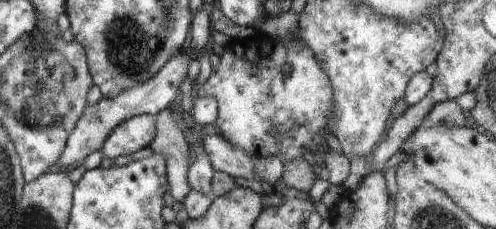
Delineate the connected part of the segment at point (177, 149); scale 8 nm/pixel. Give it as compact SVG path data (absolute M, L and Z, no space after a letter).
M161 110L154 116L156 119L156 136L150 144L155 153L162 153L167 160L167 180L169 192L176 202L183 202L192 190L188 184L188 169L190 168L191 151L184 140L182 131L172 120L168 110Z

